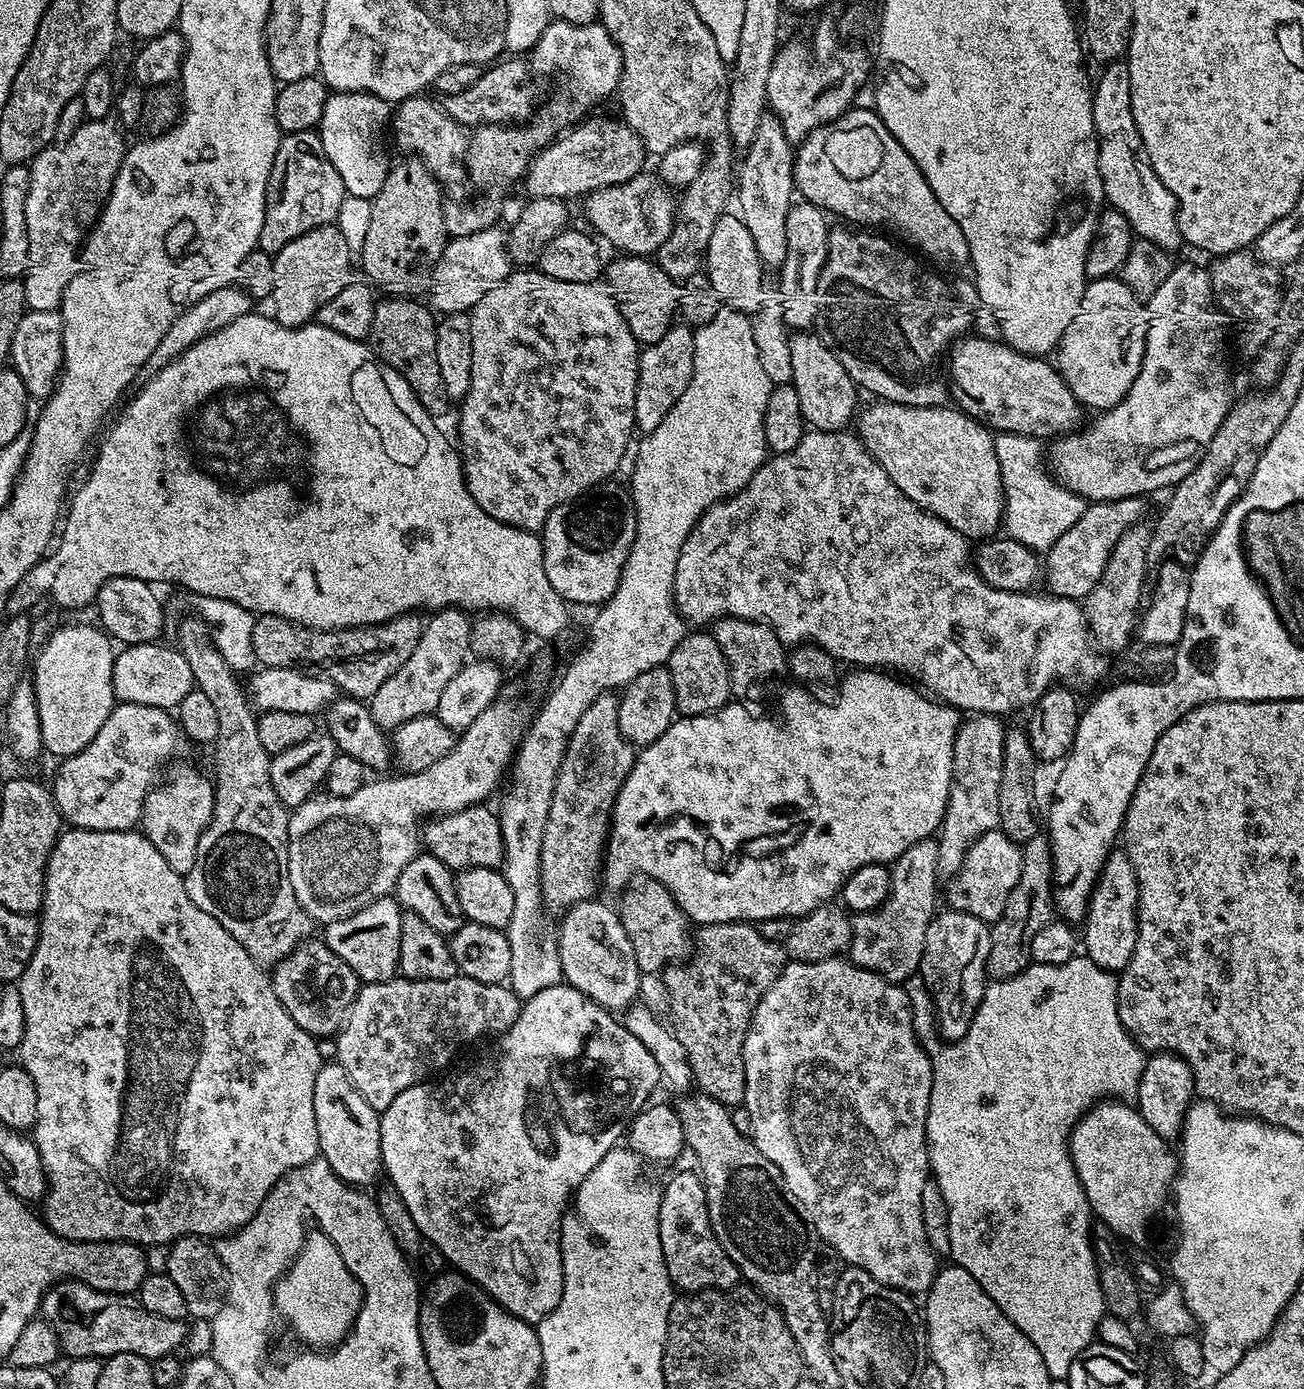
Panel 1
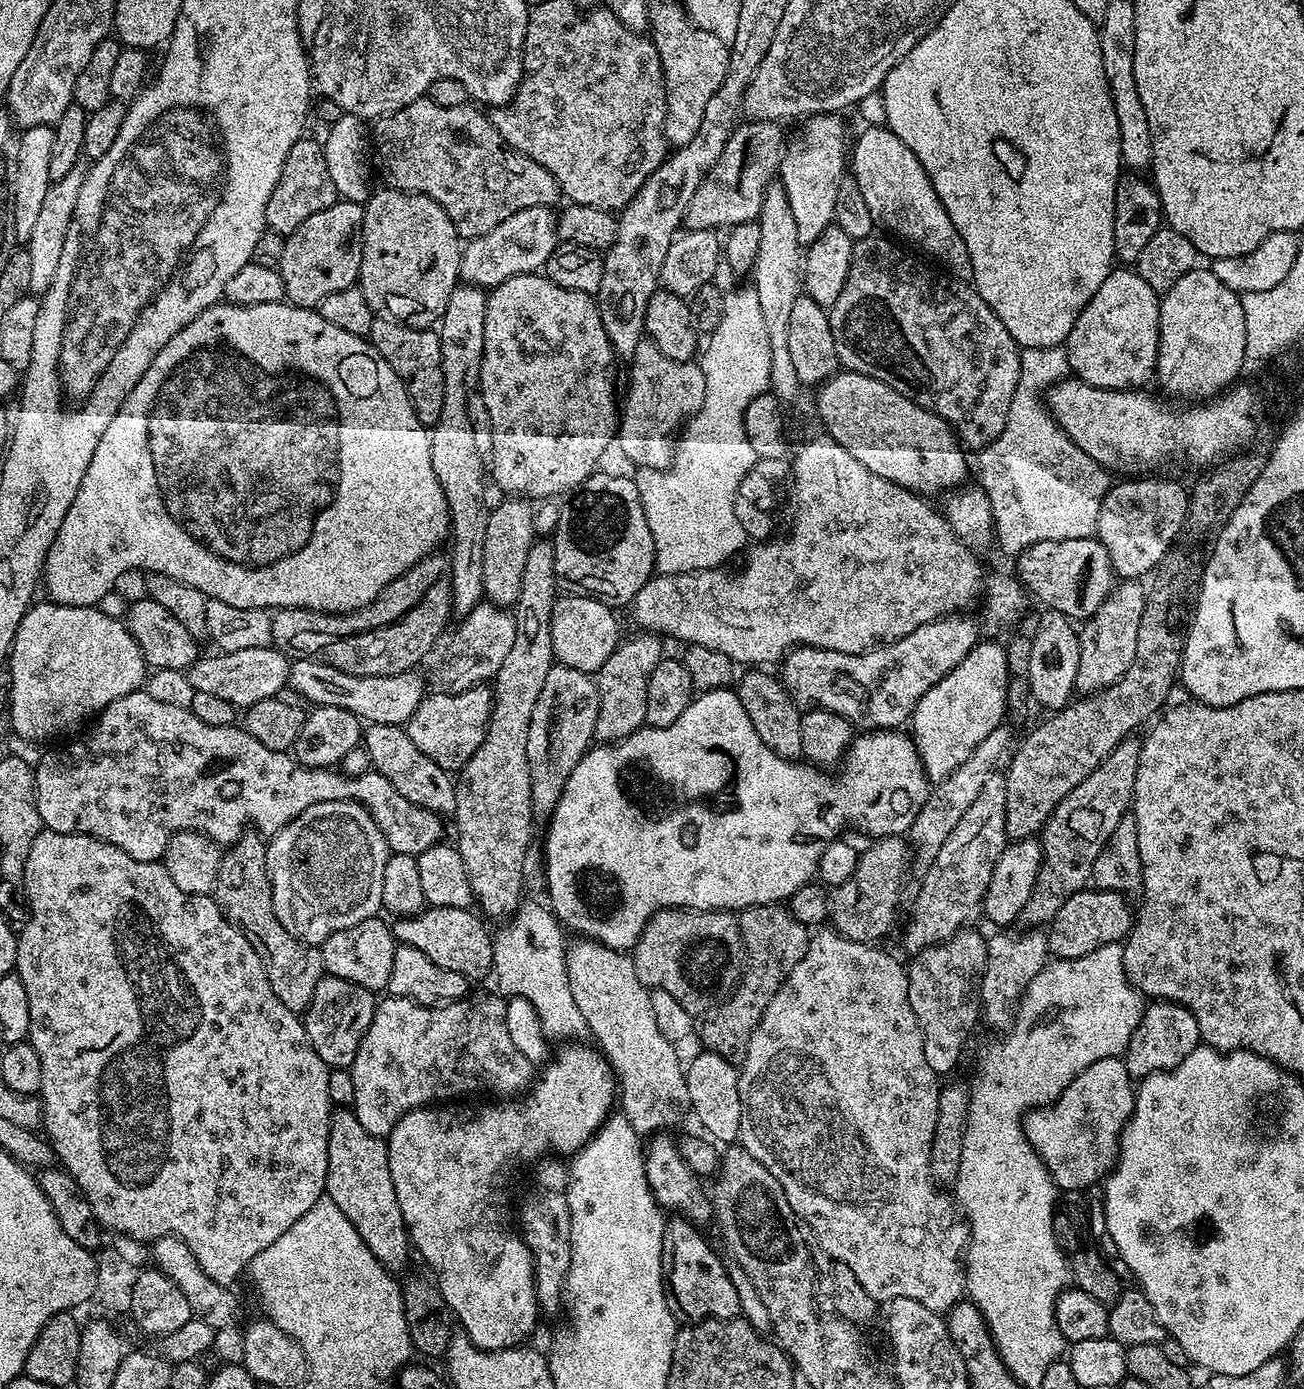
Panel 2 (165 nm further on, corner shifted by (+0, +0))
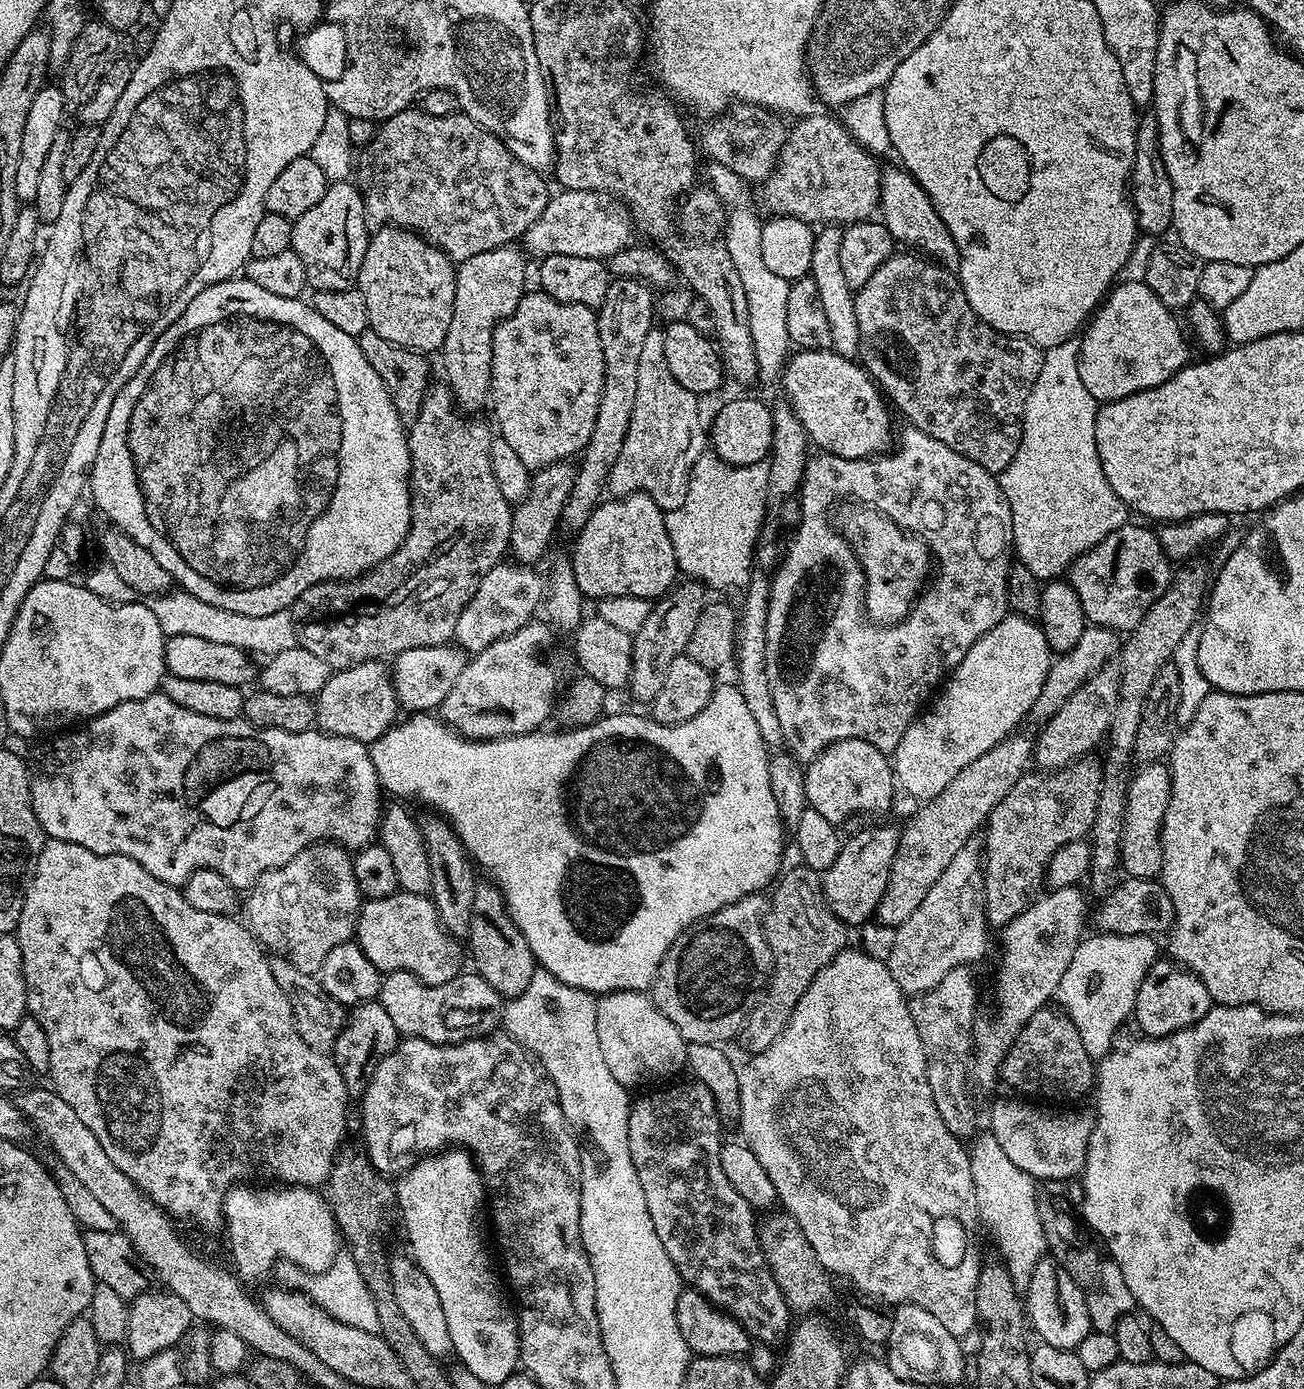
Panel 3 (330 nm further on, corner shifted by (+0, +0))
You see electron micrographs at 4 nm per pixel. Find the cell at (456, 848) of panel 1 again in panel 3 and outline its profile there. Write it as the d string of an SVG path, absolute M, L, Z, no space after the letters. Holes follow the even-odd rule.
M160 690L141 700L122 702L106 710L101 716L87 721L86 726L65 731L52 739L56 738L57 740L34 749L32 760L30 756L32 809L45 837L86 846L86 850L94 850L94 854L125 856L138 862L142 870L154 874L158 882L182 886L190 878L190 874L194 874L199 868L209 868L222 874L222 878L226 878L230 886L238 890L248 890L258 882L263 872L269 872L278 866L286 866L286 862L290 862L294 854L306 850L311 844L335 842L343 844L349 850L359 850L373 843L380 830L382 815L380 779L372 761L369 745L354 738L332 736L329 732L319 730L291 732L273 728L255 728L243 718L238 720L206 718L206 714L194 714L194 710L186 710L178 706L178 702L170 702L170 698L166 698Z

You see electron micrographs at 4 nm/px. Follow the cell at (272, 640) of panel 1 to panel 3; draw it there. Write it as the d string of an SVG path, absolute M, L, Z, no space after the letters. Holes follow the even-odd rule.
M433 383L428 389L426 398L422 402L422 410L418 410L418 418L407 429L408 433L408 453L410 454L410 470L409 475L409 491L412 493L412 521L410 522L410 530L406 534L406 538L402 542L402 546L398 546L398 550L394 550L394 554L390 554L390 558L386 558L382 562L378 562L378 566L374 566L368 572L363 572L360 576L355 576L352 580L323 580L320 584L315 584L307 588L301 596L296 599L290 609L292 621L296 624L296 632L302 632L304 622L306 620L314 620L316 616L310 616L312 612L316 612L322 606L322 600L326 596L326 602L330 608L340 610L346 608L350 602L362 598L362 596L384 596L388 592L392 592L416 566L416 596L414 602L400 606L396 610L392 610L390 616L378 616L374 622L374 636L372 640L348 640L346 642L346 668L361 664L367 660L384 660L385 658L395 658L402 650L414 650L418 646L438 646L439 644L447 644L456 635L456 627L458 626L458 617L461 616L462 610L466 610L466 602L470 602L470 598L474 598L474 590L478 590L482 578L486 578L486 574L490 574L490 570L494 565L501 563L505 559L506 553L509 551L508 542L510 540L510 526L512 525L513 505L508 503L506 498L502 498L502 490L498 490L498 482L494 482L494 470L490 470L490 446L494 439L494 432L488 429L488 424L484 420L476 420L480 418L469 418L458 407L455 400L452 399L452 391L448 389L447 383Z

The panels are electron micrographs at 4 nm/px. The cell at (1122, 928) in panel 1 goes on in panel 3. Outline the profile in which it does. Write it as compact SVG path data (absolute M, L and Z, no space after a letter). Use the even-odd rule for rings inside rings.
M1144 762L1140 769L1131 773L1126 794L1126 814L1120 842L1120 868L1131 879L1154 880L1160 875L1162 852L1160 850L1160 827L1164 821L1164 811L1170 800L1172 779L1167 763Z

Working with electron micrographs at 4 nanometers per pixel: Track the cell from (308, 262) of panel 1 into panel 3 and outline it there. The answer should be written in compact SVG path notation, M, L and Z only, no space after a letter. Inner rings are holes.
M352 182L329 183L326 194L322 194L322 202L310 206L292 226L291 251L302 258L307 287L318 292L353 287L366 254L369 235L370 224L364 215L364 199L360 197L359 187Z

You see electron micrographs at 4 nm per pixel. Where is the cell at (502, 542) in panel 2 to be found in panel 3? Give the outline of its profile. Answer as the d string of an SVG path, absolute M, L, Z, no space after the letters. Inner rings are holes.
M559 460L545 468L537 468L532 472L532 481L528 487L528 497L515 505L512 510L512 525L510 526L510 540L508 547L513 561L529 566L535 565L535 560L544 556L552 535L558 532L562 506L566 506L566 498L574 486L577 465Z

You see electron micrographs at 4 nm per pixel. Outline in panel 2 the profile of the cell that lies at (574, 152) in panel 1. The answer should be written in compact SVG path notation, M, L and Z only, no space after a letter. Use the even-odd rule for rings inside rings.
M421 98L402 106L402 110L392 112L389 116L379 117L370 132L370 144L374 149L374 168L379 179L381 176L384 179L383 183L389 188L400 188L403 192L417 192L423 196L432 196L434 202L438 202L438 206L442 206L442 210L446 210L446 214L450 214L450 222L454 222L458 234L465 241L473 240L475 236L481 236L482 234L490 234L490 230L494 230L494 226L506 222L506 218L510 218L510 214L514 214L518 210L547 208L555 205L555 200L561 199L562 196L558 182L550 174L550 170L538 166L538 162L534 162L530 158L526 158L521 152L515 152L513 148L509 148L504 139L498 134L498 130L492 125L491 119L485 113L483 116L479 112L479 110L481 111L479 107L476 107L477 109L472 107L476 106L471 103L462 106L438 106L432 100Z

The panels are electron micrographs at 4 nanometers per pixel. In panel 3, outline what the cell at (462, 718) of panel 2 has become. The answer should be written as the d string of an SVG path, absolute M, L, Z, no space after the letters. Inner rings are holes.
M536 623L523 624L517 632L504 636L498 642L486 646L486 650L475 653L465 663L462 674L458 674L454 690L450 690L450 694L446 694L441 702L439 719L460 735L473 740L496 740L499 736L521 736L543 729L547 725L544 723L547 722L548 715L551 717L557 707L558 697L565 683L564 664L555 652L557 633L547 623Z

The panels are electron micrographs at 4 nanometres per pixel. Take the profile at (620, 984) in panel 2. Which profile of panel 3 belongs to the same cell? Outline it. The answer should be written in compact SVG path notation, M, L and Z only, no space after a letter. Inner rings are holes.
M616 991L601 995L597 999L595 1026L602 1058L614 1080L624 1087L634 1088L685 1069L687 1041L647 993Z

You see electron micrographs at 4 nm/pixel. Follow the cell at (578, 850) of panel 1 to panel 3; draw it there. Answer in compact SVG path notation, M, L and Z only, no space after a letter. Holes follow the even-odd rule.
M691 578L683 582L677 583L653 603L652 613L632 636L632 669L628 675L626 688L627 691L632 691L632 696L636 700L651 702L658 694L658 690L662 690L666 670L670 670L670 662L685 655L690 634L694 634L694 626L698 626L698 614L702 614L706 603L705 585Z

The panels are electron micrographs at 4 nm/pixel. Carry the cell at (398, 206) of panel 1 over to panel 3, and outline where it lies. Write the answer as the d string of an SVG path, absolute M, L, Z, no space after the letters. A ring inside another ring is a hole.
M399 226L377 227L369 235L356 284L362 298L366 298L366 314L371 331L386 338L386 342L413 348L416 352L433 354L443 349L446 330L450 330L450 314L454 314L456 268L446 253L431 240L425 240L420 233Z

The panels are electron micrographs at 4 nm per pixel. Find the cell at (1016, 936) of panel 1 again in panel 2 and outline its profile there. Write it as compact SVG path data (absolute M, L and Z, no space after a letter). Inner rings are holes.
M1131 735L1114 746L1111 754L1084 781L1074 786L1062 802L1058 802L1044 824L1038 836L1044 861L1040 863L1040 873L1030 894L1030 902L1022 906L1019 919L1025 929L1036 930L1051 924L1054 914L1062 910L1062 905L1069 898L1089 887L1094 862L1098 862L1102 846L1106 846L1110 834L1114 834L1118 822L1129 815L1132 806L1134 778L1138 778L1140 765L1141 741L1136 739L1135 735Z

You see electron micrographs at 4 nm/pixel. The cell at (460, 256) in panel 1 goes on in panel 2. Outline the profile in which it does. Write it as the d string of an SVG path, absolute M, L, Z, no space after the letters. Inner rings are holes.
M531 208L518 210L506 218L490 234L475 236L463 245L460 253L460 278L465 284L474 284L477 288L491 290L497 288L506 278L521 276L527 272L539 273L547 265L550 254L558 243L556 230L557 217L552 216L553 209Z

